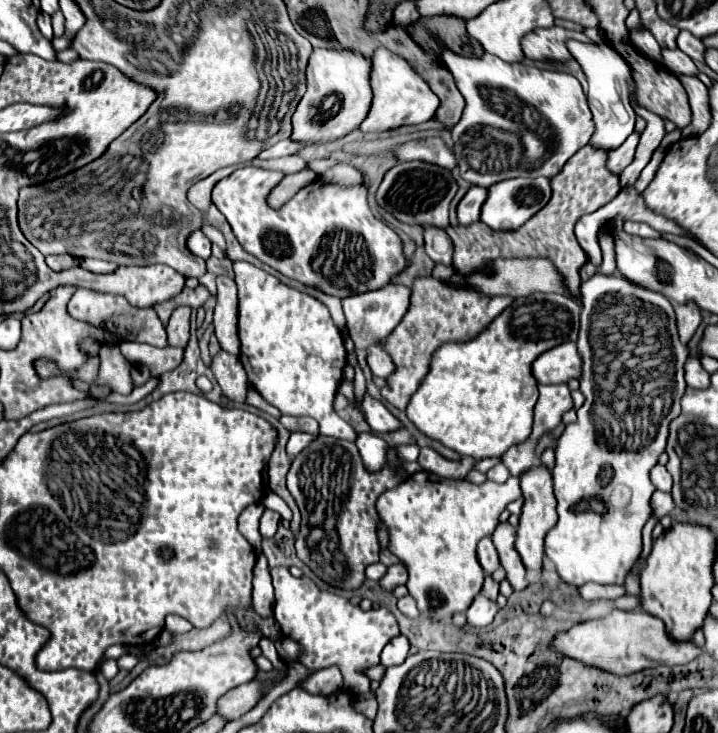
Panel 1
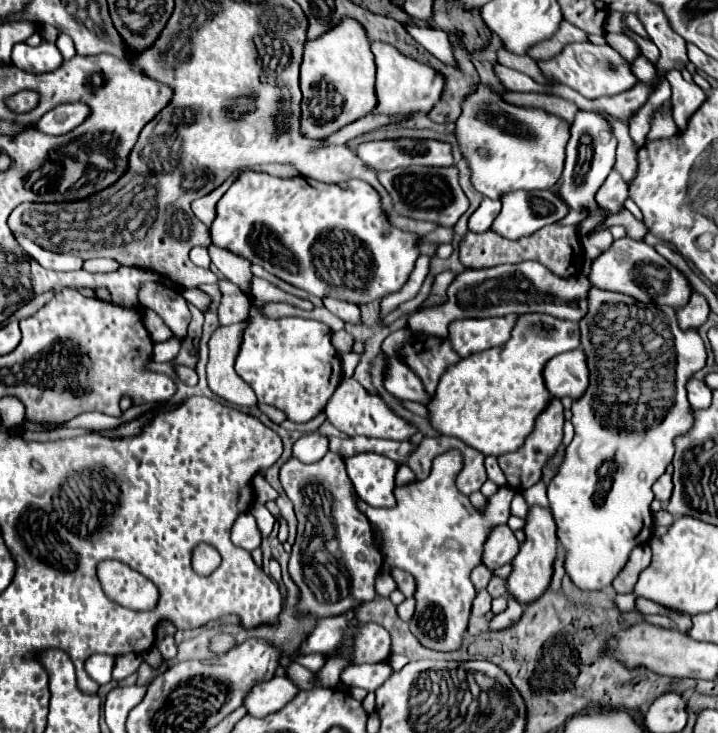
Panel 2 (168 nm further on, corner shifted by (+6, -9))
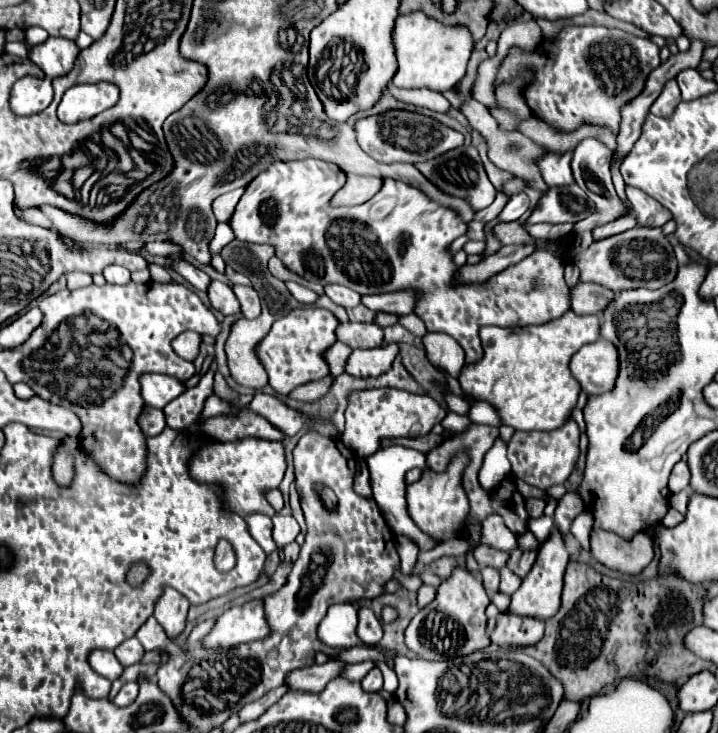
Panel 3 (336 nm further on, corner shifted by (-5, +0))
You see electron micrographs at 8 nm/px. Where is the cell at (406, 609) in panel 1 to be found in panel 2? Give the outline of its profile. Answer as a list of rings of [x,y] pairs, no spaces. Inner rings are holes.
[[[411,597],[411,599],[405,599],[405,601],[397,607],[397,613],[399,613],[399,617],[401,617],[403,621],[411,621],[413,611],[415,611],[415,599],[413,599],[413,597]]]

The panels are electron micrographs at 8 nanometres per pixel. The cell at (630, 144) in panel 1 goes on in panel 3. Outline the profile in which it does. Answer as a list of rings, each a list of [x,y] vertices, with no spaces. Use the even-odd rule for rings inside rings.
[[[626,186],[626,196],[638,216],[640,226],[664,226],[668,220],[672,220],[672,214],[642,190]]]

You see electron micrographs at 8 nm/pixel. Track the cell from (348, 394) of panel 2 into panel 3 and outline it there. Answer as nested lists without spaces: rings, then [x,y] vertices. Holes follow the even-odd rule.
[[[378,388],[378,390],[362,390],[352,392],[346,408],[346,430],[342,432],[342,442],[354,454],[374,454],[380,450],[382,440],[396,438],[418,438],[428,434],[434,424],[442,422],[448,412],[430,396],[410,394],[406,390],[396,388]],[[414,430],[414,436],[410,436]]]

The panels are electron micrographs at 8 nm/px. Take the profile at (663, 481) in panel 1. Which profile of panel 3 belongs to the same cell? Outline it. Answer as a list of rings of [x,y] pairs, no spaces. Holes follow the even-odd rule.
[[[680,460],[680,462],[674,466],[672,474],[670,474],[668,488],[670,488],[670,492],[680,492],[680,490],[688,488],[688,484],[690,484],[690,470],[688,470],[686,460]]]

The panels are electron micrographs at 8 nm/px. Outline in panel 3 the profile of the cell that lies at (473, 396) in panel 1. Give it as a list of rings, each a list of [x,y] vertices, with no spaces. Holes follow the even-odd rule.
[[[566,312],[546,324],[526,328],[484,326],[480,330],[484,358],[476,364],[464,366],[458,382],[468,396],[496,406],[506,426],[526,432],[556,430],[570,420],[582,390],[570,374],[568,362],[584,344],[596,342],[598,338],[600,316],[576,312]]]

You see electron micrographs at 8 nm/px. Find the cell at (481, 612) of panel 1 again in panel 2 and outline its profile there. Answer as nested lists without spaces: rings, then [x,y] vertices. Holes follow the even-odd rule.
[[[481,589],[481,591],[477,593],[477,597],[475,597],[475,601],[473,601],[473,611],[471,611],[471,615],[483,617],[489,609],[491,609],[491,597],[489,597],[489,593],[487,593],[485,589]]]

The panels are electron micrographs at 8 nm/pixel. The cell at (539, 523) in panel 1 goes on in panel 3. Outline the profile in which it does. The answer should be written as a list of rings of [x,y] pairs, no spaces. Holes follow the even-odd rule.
[[[552,530],[552,536],[538,548],[538,558],[530,570],[530,574],[524,578],[522,586],[512,594],[510,606],[506,612],[516,614],[516,616],[528,616],[528,618],[538,618],[538,620],[548,620],[556,610],[560,610],[560,594],[564,586],[564,570],[568,564],[570,556],[564,546],[564,538],[560,536],[558,530]]]

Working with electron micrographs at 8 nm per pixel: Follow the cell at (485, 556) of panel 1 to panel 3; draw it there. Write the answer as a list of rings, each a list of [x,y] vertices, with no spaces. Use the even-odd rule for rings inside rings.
[[[480,568],[480,574],[482,574],[482,584],[486,588],[488,594],[494,594],[498,592],[498,584],[500,584],[500,576],[498,576],[498,570],[496,568]]]

